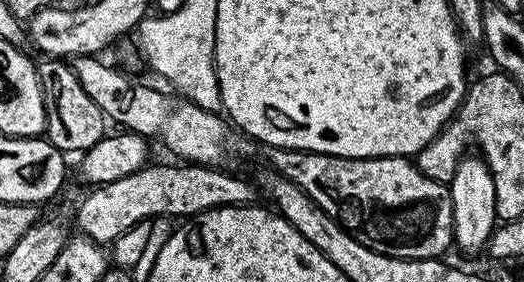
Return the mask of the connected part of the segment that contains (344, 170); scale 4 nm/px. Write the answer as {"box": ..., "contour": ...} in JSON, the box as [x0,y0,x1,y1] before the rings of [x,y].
{"box":[268,148,454,259],"contour":[[[273,148],[268,151],[268,165],[277,173],[282,174],[287,180],[294,182],[299,188],[303,188],[303,192],[307,192],[307,196],[311,196],[311,200],[315,200],[315,204],[319,204],[319,208],[323,208],[323,212],[336,215],[342,227],[355,240],[359,240],[359,244],[363,244],[367,248],[371,248],[375,252],[379,252],[383,256],[391,256],[392,258],[435,258],[440,259],[441,254],[448,246],[454,245],[453,241],[453,209],[451,208],[451,196],[449,195],[448,185],[444,182],[436,182],[434,178],[423,176],[423,172],[419,172],[419,168],[408,157],[399,158],[340,158],[334,154],[310,154],[308,150],[282,150]]]}

